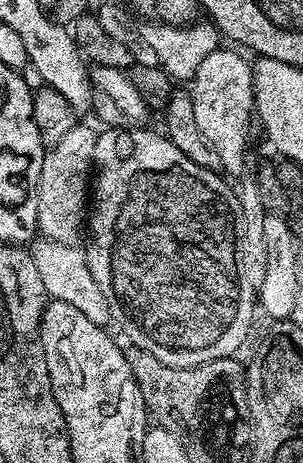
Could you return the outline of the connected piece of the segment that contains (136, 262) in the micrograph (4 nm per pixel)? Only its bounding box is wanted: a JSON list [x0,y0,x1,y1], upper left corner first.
[93,127,257,369]

